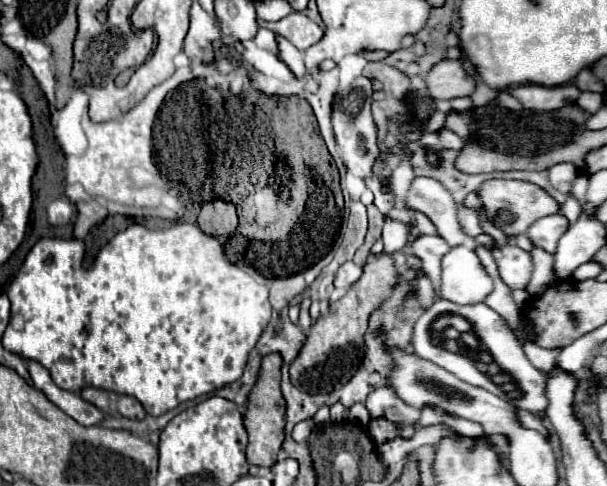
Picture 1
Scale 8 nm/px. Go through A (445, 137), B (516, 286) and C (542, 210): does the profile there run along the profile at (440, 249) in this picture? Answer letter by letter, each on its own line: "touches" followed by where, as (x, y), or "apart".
A: apart
B: apart
C: apart

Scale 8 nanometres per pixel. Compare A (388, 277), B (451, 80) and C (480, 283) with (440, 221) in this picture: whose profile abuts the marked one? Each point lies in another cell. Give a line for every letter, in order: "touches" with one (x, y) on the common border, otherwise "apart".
A: apart
B: apart
C: touches (460, 244)

